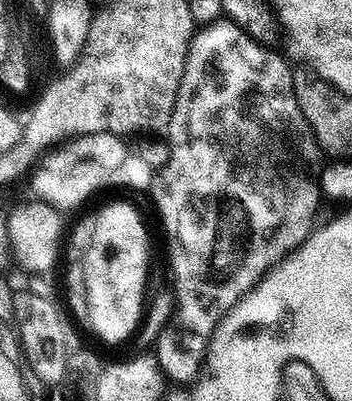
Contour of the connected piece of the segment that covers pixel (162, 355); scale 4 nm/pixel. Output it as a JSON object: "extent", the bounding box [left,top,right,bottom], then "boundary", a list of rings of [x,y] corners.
{"extent":[151,17,323,385],"boundary":[[[221,17],[214,22],[206,23],[194,30],[193,39],[189,42],[187,61],[183,69],[183,81],[179,85],[179,93],[175,97],[175,109],[169,118],[167,142],[173,150],[173,163],[169,163],[169,171],[157,179],[157,196],[151,200],[157,207],[157,215],[161,218],[161,227],[165,230],[165,247],[169,250],[169,271],[173,274],[173,299],[177,304],[173,307],[173,316],[169,324],[157,335],[155,354],[157,364],[161,366],[166,380],[177,385],[189,385],[201,373],[201,364],[205,362],[205,354],[209,348],[211,337],[219,325],[219,321],[254,287],[275,264],[285,256],[297,250],[315,230],[313,218],[317,215],[317,206],[323,203],[319,176],[323,170],[323,152],[317,143],[311,125],[307,125],[307,117],[303,117],[303,109],[299,109],[299,101],[295,101],[295,85],[293,84],[294,68],[284,54],[276,55],[265,48],[264,42],[253,39],[237,23]]]}

